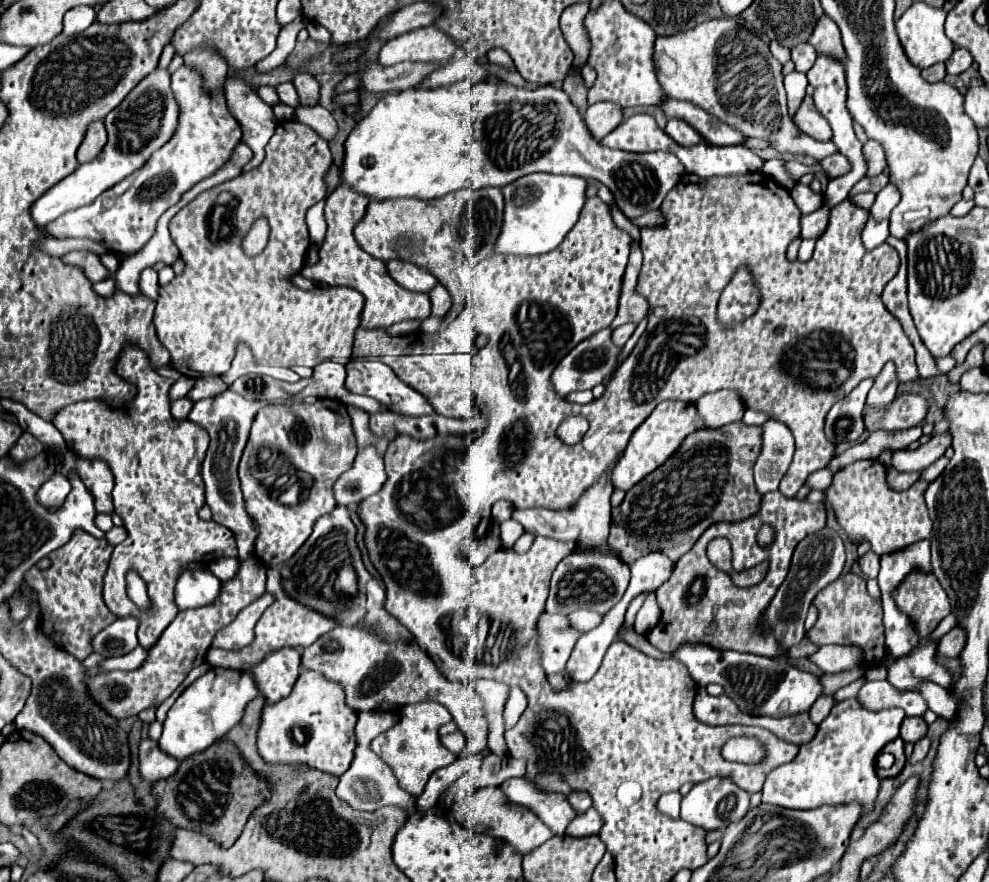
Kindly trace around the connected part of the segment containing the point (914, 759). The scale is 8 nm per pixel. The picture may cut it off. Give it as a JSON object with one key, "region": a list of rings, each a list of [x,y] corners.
{"region":[[[924,737],[924,739],[920,739],[916,745],[914,745],[914,753],[910,755],[910,759],[908,759],[908,763],[918,763],[918,761],[922,761],[924,757],[926,757],[926,753],[928,753],[928,749],[930,749],[930,739],[928,737]]]}

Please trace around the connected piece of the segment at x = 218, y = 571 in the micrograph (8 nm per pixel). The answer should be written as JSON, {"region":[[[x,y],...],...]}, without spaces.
{"region":[[[220,557],[220,559],[216,559],[216,561],[210,563],[210,571],[212,571],[220,581],[228,581],[230,577],[234,577],[238,565],[240,565],[240,559]]]}

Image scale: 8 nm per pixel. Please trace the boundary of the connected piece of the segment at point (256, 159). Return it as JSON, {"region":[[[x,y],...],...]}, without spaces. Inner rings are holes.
{"region":[[[226,79],[224,95],[226,95],[228,111],[242,127],[244,133],[242,141],[248,147],[256,147],[256,155],[244,167],[244,171],[250,171],[264,159],[266,141],[274,133],[276,121],[274,121],[272,107],[256,95],[256,87],[246,85],[240,79]]]}

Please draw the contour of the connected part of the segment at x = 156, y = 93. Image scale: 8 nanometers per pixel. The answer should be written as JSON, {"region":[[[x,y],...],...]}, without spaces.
{"region":[[[154,69],[104,119],[106,131],[108,131],[108,143],[102,149],[102,153],[94,161],[80,165],[74,173],[70,173],[60,183],[56,183],[52,189],[48,189],[32,205],[30,215],[34,223],[38,227],[44,227],[50,221],[58,219],[60,215],[64,215],[66,211],[90,205],[100,193],[104,193],[106,189],[114,187],[124,177],[140,169],[148,161],[148,157],[172,137],[176,129],[176,121],[178,121],[178,105],[172,97],[170,75],[166,69]]]}

